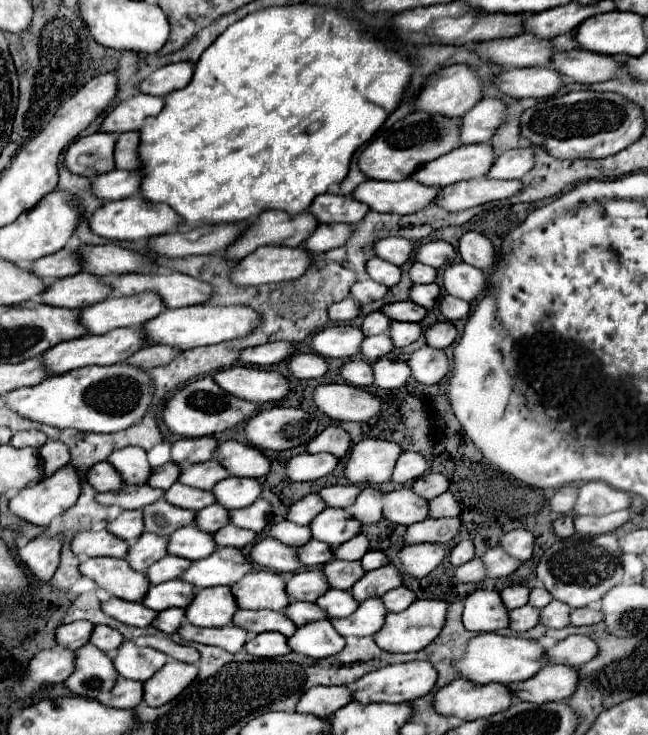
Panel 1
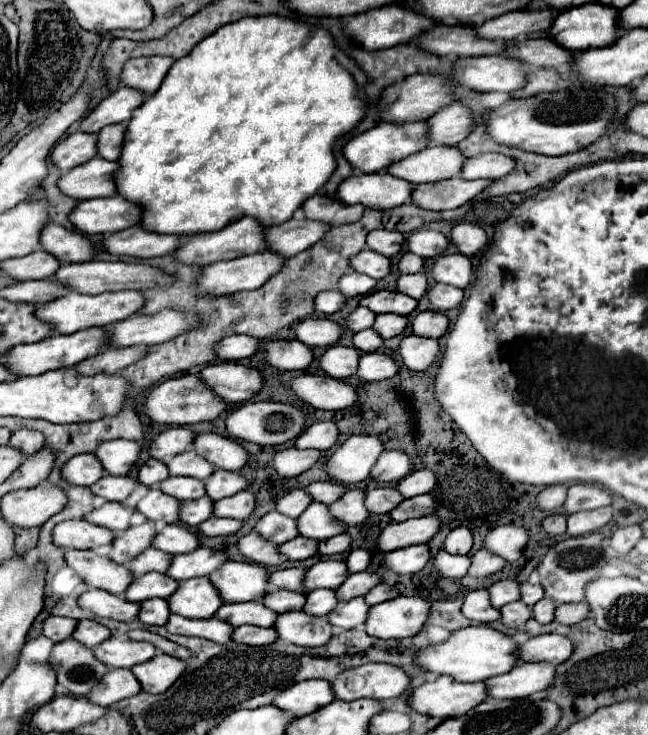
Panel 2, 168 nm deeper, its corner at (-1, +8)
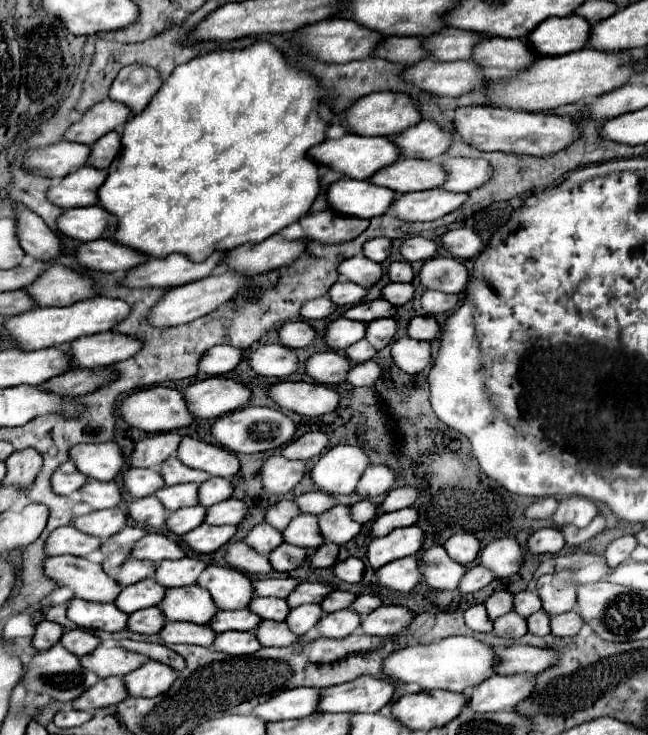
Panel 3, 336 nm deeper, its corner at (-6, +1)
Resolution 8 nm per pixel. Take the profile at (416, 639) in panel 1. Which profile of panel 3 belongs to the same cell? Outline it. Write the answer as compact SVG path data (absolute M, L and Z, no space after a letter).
M382 605L380 609L374 609L370 615L364 617L362 631L366 635L376 635L376 637L400 635L410 627L414 617L416 615L412 611L408 611L406 607Z

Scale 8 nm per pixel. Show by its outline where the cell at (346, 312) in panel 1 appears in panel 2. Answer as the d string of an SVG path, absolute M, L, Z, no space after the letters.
M319 292L315 296L315 310L323 314L333 314L345 304L345 296L341 292Z

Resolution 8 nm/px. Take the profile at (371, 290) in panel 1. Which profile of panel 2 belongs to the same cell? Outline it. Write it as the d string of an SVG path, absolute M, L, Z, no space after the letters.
M351 272L351 274L345 274L339 280L337 288L339 288L341 294L351 298L351 296L365 296L365 294L369 294L375 288L375 284L377 284L377 280L373 280L373 278L365 276L365 274L359 274L359 272Z

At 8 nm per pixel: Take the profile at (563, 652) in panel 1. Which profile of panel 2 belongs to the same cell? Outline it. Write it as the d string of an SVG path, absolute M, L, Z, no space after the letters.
M541 634L517 648L519 662L565 662L573 652L569 638L559 634Z

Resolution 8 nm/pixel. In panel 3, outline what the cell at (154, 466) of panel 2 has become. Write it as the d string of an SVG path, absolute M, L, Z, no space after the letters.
M128 469L124 473L124 485L132 497L148 497L164 487L164 477L156 469Z

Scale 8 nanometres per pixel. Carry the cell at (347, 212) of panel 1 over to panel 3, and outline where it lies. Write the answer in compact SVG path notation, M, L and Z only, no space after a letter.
M332 209L320 213L308 213L300 219L300 225L308 239L324 243L340 243L358 237L366 227L368 219L340 215Z

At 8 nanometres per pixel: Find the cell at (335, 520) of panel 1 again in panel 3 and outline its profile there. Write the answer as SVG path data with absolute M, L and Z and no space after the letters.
M302 513L290 521L290 525L284 529L284 541L306 549L318 549L326 543L326 539L320 533L318 517L310 513Z

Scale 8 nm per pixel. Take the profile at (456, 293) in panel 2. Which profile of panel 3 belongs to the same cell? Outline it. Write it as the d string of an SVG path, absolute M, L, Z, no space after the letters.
M426 291L420 301L428 315L440 315L440 313L448 313L456 309L458 295L448 295L442 291Z

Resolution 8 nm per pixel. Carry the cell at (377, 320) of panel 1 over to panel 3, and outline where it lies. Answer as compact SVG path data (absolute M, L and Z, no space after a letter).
M340 317L328 325L324 339L332 349L346 349L356 341L364 339L366 329L368 325L362 321L350 321L346 317Z

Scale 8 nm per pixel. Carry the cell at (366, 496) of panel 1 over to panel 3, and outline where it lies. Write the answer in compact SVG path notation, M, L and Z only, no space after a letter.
M336 505L328 511L324 511L322 515L318 515L318 523L320 523L320 531L322 531L324 539L328 539L336 545L348 543L362 529L362 525L350 517L350 507L346 507L346 505Z

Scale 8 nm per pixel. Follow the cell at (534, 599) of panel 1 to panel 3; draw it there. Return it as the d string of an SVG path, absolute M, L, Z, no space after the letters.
M520 591L514 595L514 611L522 617L530 617L532 613L542 609L542 601L534 591Z

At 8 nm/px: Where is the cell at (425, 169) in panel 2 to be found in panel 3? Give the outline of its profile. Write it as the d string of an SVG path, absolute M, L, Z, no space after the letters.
M404 157L402 161L396 161L394 165L384 167L376 175L372 175L370 181L396 193L412 193L444 185L446 169L440 161Z

